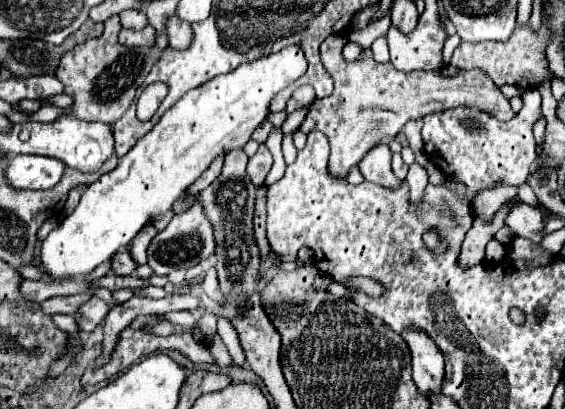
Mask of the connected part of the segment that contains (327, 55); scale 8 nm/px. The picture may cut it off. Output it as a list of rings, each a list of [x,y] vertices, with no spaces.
[[[332,34],[330,37],[326,37],[320,45],[320,59],[334,81],[334,89],[332,95],[324,97],[324,99],[316,99],[312,103],[304,123],[300,125],[300,129],[322,131],[328,137],[328,141],[330,141],[330,173],[334,177],[344,179],[348,175],[348,169],[356,167],[358,159],[362,159],[362,155],[366,155],[366,151],[370,151],[370,147],[378,145],[382,139],[394,139],[396,133],[402,131],[402,127],[406,125],[408,119],[420,119],[428,113],[436,113],[442,109],[454,109],[460,105],[478,107],[482,111],[488,111],[490,115],[494,115],[501,122],[509,121],[514,117],[514,111],[510,107],[510,99],[504,97],[502,91],[498,87],[494,87],[490,77],[482,75],[482,71],[462,71],[456,77],[442,77],[436,71],[402,73],[402,71],[394,69],[390,63],[376,63],[370,49],[364,49],[360,59],[346,61],[342,57],[344,36],[344,34]]]

